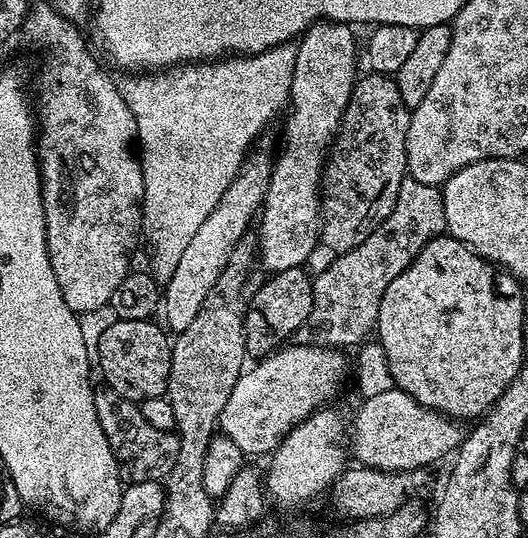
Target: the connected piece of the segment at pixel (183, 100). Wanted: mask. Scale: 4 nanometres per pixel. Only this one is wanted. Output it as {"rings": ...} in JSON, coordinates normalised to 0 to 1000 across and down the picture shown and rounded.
{"rings":[[[544,80],[479,102],[436,102],[426,110],[407,110],[396,117],[331,121],[330,126],[301,134],[297,139],[246,139],[241,141],[246,145],[241,147],[239,158],[235,151],[231,182],[239,186],[250,214],[258,221],[258,243],[261,245],[258,262],[265,271],[265,297],[269,303],[269,323],[273,325],[273,370],[269,372],[273,441],[275,446],[277,441],[284,446],[284,455],[292,461],[284,470],[286,494],[282,493],[282,498],[301,524],[313,526],[318,519],[326,519],[326,504],[333,504],[333,489],[341,489],[341,474],[348,474],[356,452],[364,452],[364,437],[371,437],[371,429],[384,420],[386,407],[394,407],[394,400],[402,400],[409,377],[417,377],[424,355],[432,355],[432,348],[447,333],[455,310],[464,303],[470,286],[475,283],[477,271],[473,268],[494,251],[496,238],[527,208],[532,212],[544,201],[549,186],[549,164],[553,162],[553,139],[561,132],[563,93],[563,82]]]}

